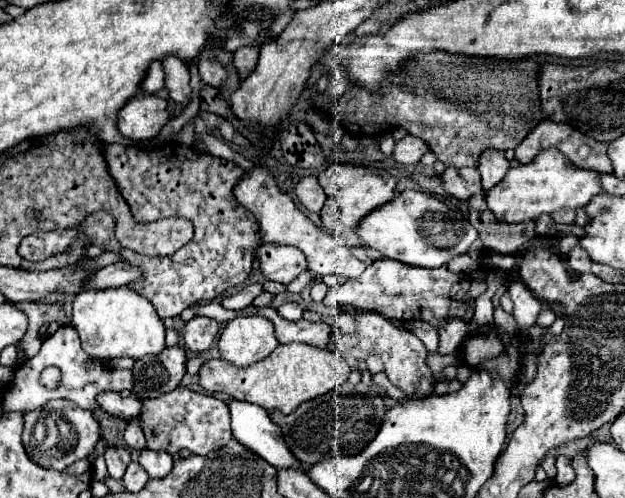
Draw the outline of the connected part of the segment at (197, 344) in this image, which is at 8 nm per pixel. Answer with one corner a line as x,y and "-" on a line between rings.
195,317
195,319
187,321
187,325
185,325
183,345
185,345
187,351
197,355
197,353
201,353
201,351
211,347
217,331
219,331
217,321
205,319
205,317

